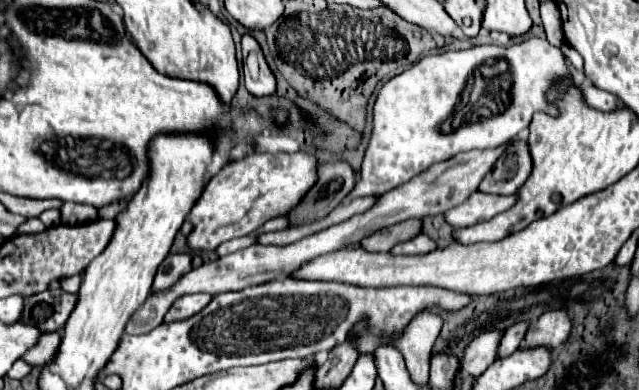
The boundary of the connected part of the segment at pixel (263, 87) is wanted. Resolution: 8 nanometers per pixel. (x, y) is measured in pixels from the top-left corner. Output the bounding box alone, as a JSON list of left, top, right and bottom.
[247,56,275,98]

